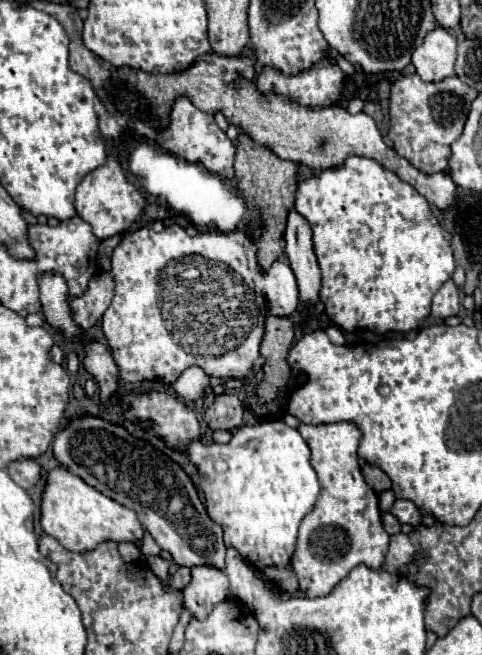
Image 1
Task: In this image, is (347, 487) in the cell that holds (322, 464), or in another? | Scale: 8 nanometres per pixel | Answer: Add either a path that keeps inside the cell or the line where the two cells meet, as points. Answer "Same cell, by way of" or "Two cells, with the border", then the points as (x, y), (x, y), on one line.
Same cell, by way of (331, 488), (349, 491)

